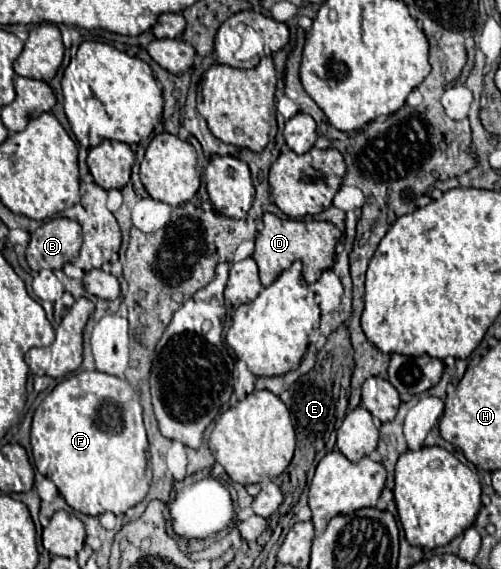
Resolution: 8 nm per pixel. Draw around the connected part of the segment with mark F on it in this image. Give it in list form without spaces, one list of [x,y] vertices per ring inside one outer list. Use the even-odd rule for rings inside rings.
[[[99,370],[79,372],[59,382],[35,410],[31,426],[33,462],[37,470],[57,486],[57,490],[73,510],[89,516],[103,512],[121,516],[127,508],[137,506],[146,497],[152,481],[150,475],[146,480],[149,442],[141,414],[143,408],[139,394],[129,386],[127,380],[109,376]]]

